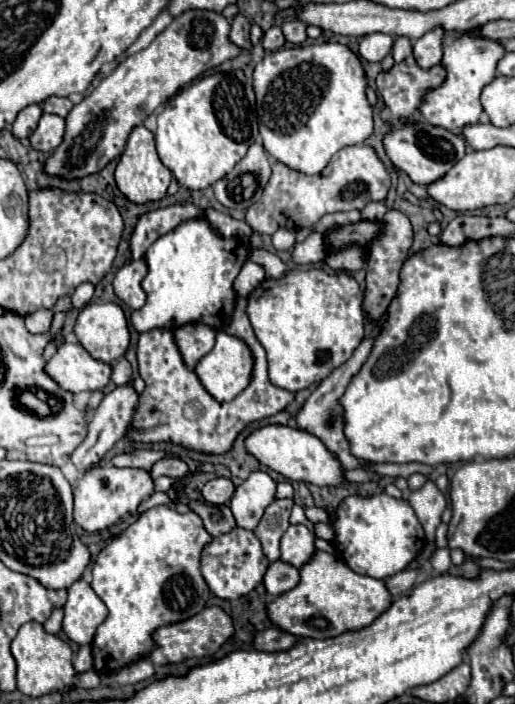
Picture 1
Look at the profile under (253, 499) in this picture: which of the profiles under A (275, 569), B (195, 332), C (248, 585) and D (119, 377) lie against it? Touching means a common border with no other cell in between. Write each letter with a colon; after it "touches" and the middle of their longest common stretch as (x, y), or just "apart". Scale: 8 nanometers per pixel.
A: apart
B: apart
C: touches (244, 528)
D: apart

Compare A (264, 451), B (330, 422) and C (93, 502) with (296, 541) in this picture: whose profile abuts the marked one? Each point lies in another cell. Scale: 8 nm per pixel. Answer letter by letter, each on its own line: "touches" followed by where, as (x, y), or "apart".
A: apart
B: apart
C: apart

